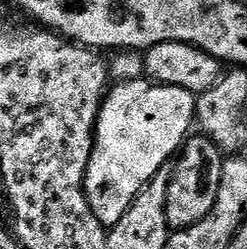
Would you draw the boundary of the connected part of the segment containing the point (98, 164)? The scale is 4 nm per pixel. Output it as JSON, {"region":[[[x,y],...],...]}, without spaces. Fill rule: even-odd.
{"region":[[[141,80],[136,82],[117,82],[105,93],[104,101],[100,103],[100,114],[96,118],[96,132],[92,140],[92,151],[86,168],[86,176],[84,177],[84,191],[86,192],[86,200],[90,204],[90,212],[94,212],[94,216],[98,216],[98,220],[106,228],[118,224],[118,220],[122,220],[122,216],[126,212],[126,208],[130,208],[130,204],[134,204],[134,196],[138,196],[138,192],[142,192],[142,188],[146,188],[146,184],[154,176],[154,172],[165,169],[164,162],[173,157],[184,145],[189,137],[190,131],[193,129],[194,119],[196,116],[196,100],[197,95],[191,94],[186,88],[174,88],[173,86],[161,86],[151,80]]]}

